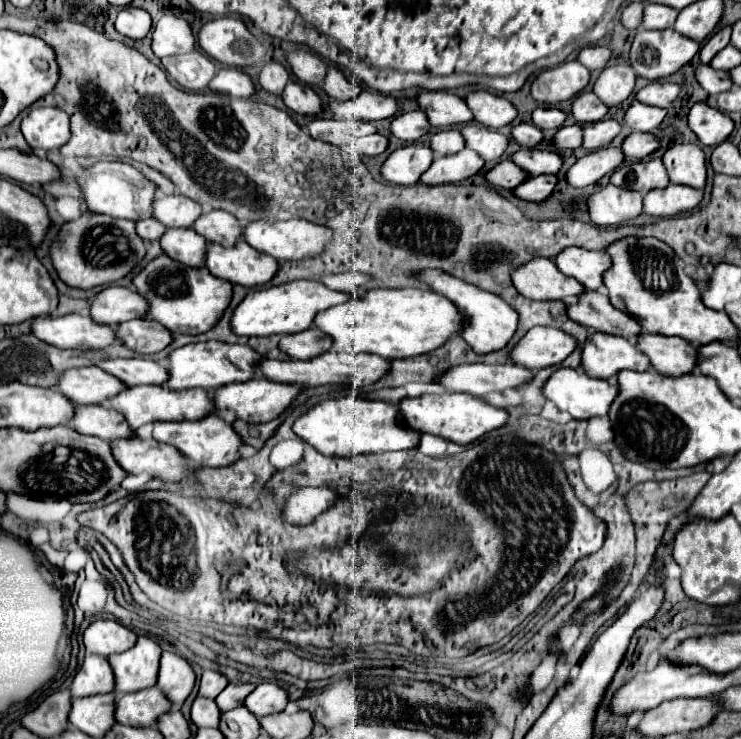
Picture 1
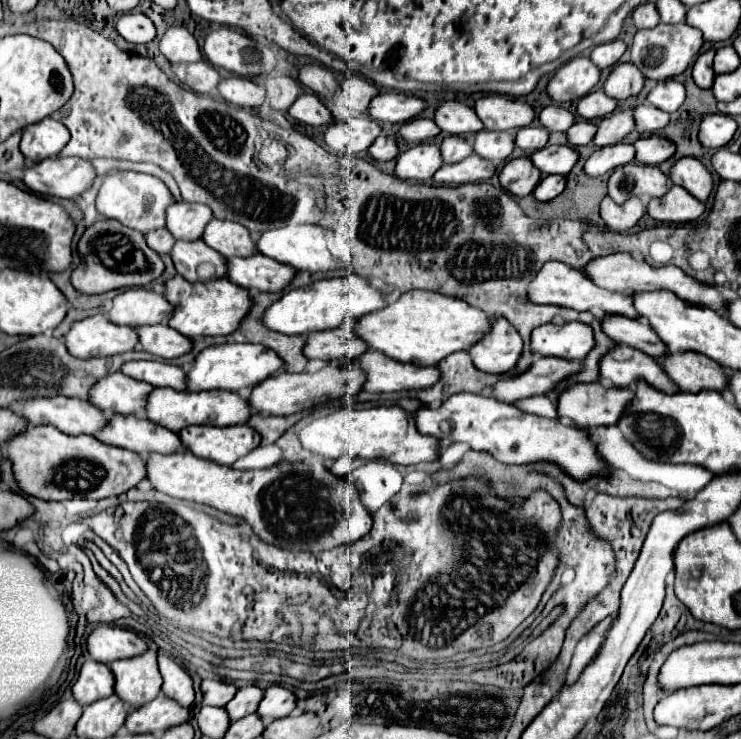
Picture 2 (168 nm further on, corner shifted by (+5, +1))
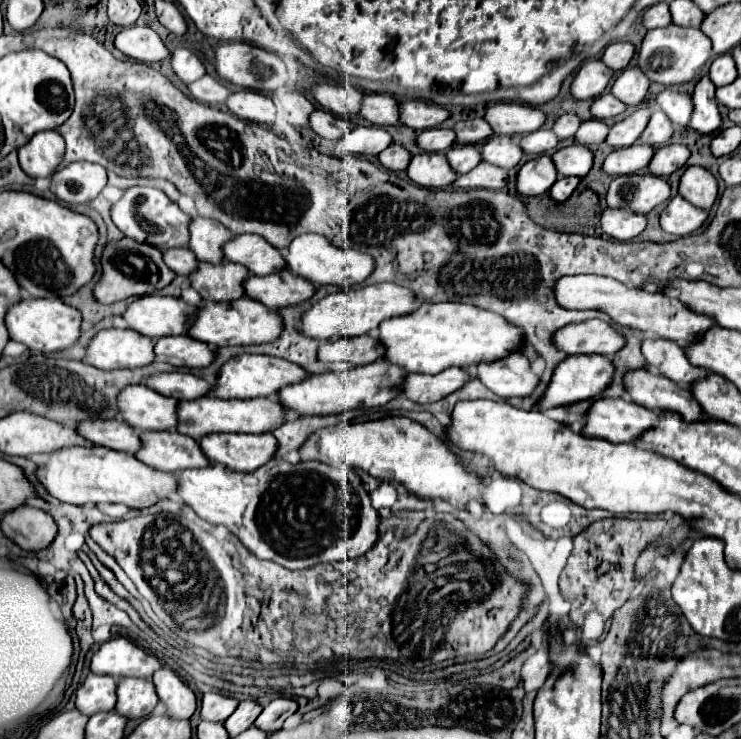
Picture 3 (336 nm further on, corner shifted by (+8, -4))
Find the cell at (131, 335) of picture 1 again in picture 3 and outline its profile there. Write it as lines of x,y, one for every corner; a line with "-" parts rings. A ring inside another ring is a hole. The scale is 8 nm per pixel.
188,334
160,338
154,346
154,352
156,356
166,356
168,364
180,368
206,368
216,358
212,346
190,338

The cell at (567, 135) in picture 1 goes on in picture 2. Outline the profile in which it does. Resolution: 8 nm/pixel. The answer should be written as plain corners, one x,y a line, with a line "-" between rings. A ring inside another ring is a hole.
577,121
567,129
567,143
569,145
589,145
595,135
595,125
589,121

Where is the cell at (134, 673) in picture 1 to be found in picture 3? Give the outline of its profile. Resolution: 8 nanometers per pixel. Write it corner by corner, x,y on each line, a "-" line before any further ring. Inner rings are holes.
120,678
118,680
118,704
116,712
126,718
140,718
152,714
158,704
152,680

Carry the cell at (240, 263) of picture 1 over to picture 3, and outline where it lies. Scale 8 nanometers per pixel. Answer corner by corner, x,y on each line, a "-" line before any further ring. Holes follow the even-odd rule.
282,270
268,276
250,274
248,280
244,280
244,290
250,298
262,302
272,310
298,306
300,302
310,300
316,292
312,282
290,274
290,270

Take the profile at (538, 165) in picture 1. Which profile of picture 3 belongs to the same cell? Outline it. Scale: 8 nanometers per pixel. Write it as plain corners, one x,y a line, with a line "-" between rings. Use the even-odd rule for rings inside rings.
572,144
566,148
560,148
552,154
556,168
560,168
560,176
586,176
592,168
594,154
584,144

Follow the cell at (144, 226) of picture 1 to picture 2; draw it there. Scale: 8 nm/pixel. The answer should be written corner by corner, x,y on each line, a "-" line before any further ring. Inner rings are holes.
153,229
153,231
147,231
145,233
145,239
147,239
147,245
155,251
155,253
169,253
173,243
175,243
175,237
167,231
167,229

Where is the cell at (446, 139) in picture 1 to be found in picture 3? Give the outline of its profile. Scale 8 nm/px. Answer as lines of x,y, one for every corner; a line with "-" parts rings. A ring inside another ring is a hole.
460,144
452,146
446,152
446,158
448,158
448,162
452,164
452,168
458,174
470,172
470,170
474,170
482,162
482,154
480,154
478,146
460,146

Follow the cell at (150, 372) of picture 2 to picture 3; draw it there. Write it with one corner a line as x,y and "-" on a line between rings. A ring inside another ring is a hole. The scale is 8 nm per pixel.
186,372
172,374
156,374
146,380
148,388
154,388
160,394
178,398
178,400
196,400
208,396
212,392
212,384

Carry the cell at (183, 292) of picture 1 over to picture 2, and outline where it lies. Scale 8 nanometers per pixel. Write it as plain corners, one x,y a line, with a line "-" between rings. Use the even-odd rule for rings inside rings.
181,275
165,281
165,299
173,305
169,327
193,339
199,335
227,335
233,333
251,307
249,291
231,283
229,279
211,279
205,283
189,283

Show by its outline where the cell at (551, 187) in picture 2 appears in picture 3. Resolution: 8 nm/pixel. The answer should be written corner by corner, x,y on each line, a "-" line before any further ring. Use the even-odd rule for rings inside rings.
568,176
568,178
560,178
556,180
556,184
550,188
550,196
556,202
564,202
566,198
570,198
570,194
576,190
576,186
580,184
578,176

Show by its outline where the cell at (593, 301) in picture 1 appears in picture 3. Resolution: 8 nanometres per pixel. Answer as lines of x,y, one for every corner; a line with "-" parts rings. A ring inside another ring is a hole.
648,338
642,342
642,354
650,366
656,366
666,378
676,384
692,386
696,380
702,380
702,376
706,376
704,368
696,368
688,362
686,350
676,342

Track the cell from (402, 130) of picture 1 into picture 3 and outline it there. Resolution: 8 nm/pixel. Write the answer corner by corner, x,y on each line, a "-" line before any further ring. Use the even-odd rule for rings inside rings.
432,128
420,132
416,144
426,152
444,152
456,144
456,134
446,128

